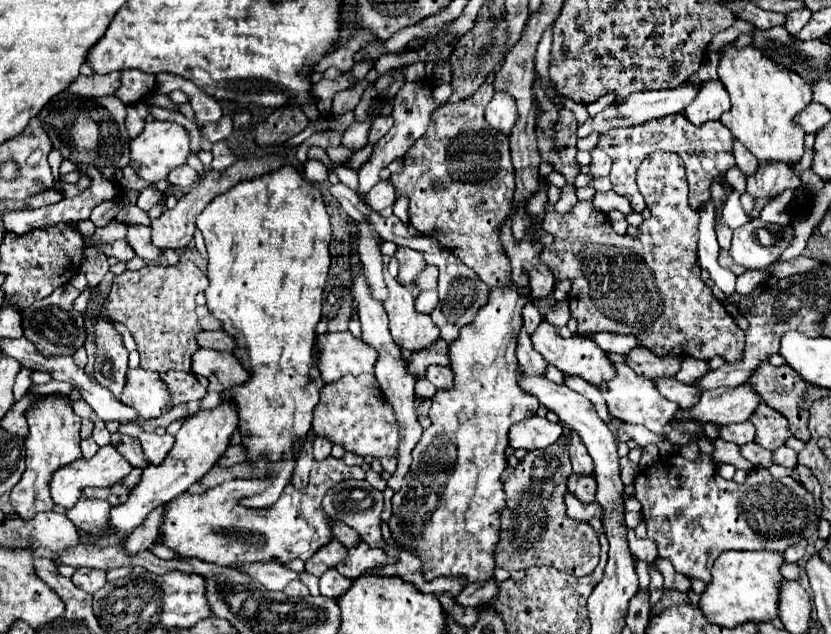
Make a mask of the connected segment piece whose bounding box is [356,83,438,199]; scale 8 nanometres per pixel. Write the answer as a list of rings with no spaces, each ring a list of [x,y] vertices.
[[[404,83],[402,85],[398,97],[394,97],[394,111],[392,111],[394,125],[392,125],[392,129],[374,145],[372,155],[368,157],[368,161],[358,171],[360,185],[358,185],[356,193],[360,199],[364,199],[364,195],[380,181],[382,167],[390,165],[394,159],[402,159],[406,155],[406,151],[410,149],[410,145],[414,145],[414,141],[418,137],[422,137],[430,125],[430,117],[432,117],[434,109],[438,107],[432,99],[432,89],[414,89],[414,87],[420,87],[420,85],[416,85],[416,83]]]

